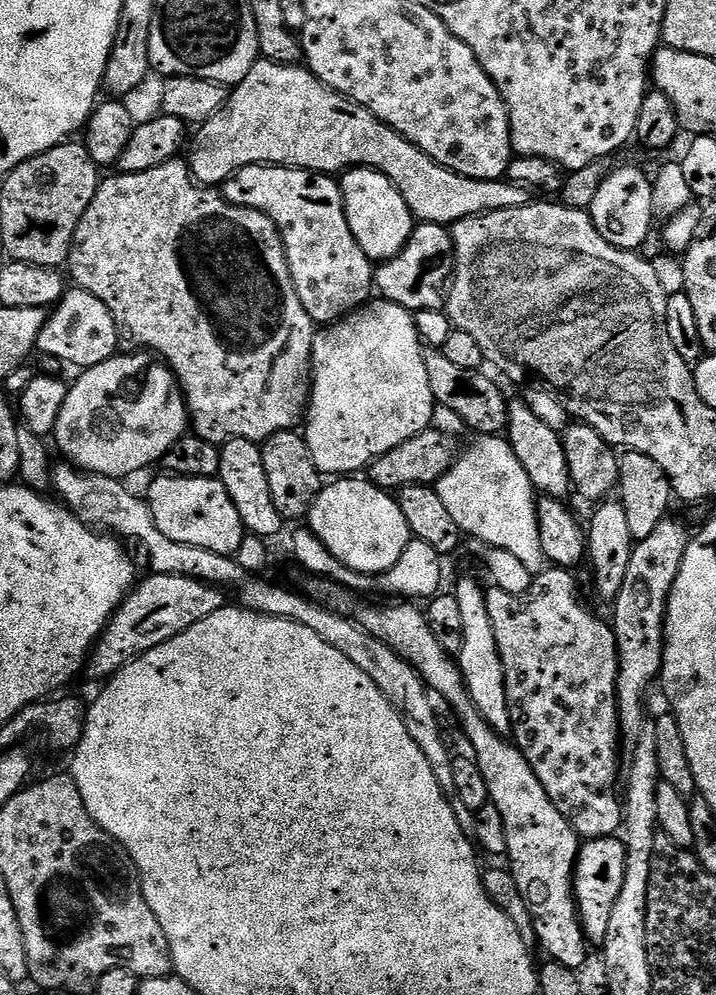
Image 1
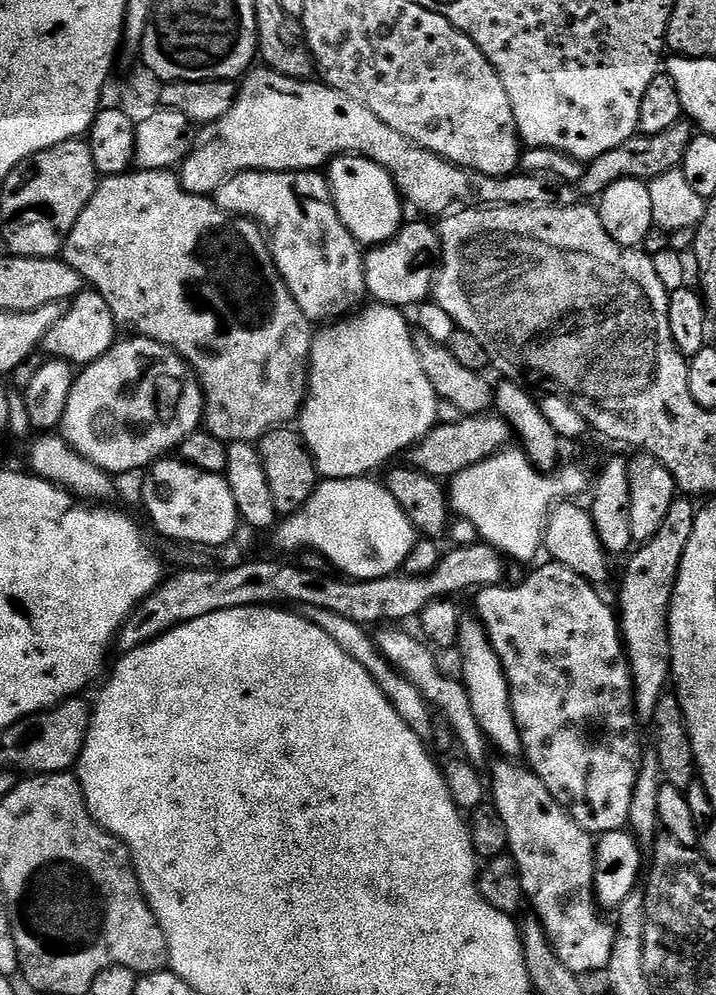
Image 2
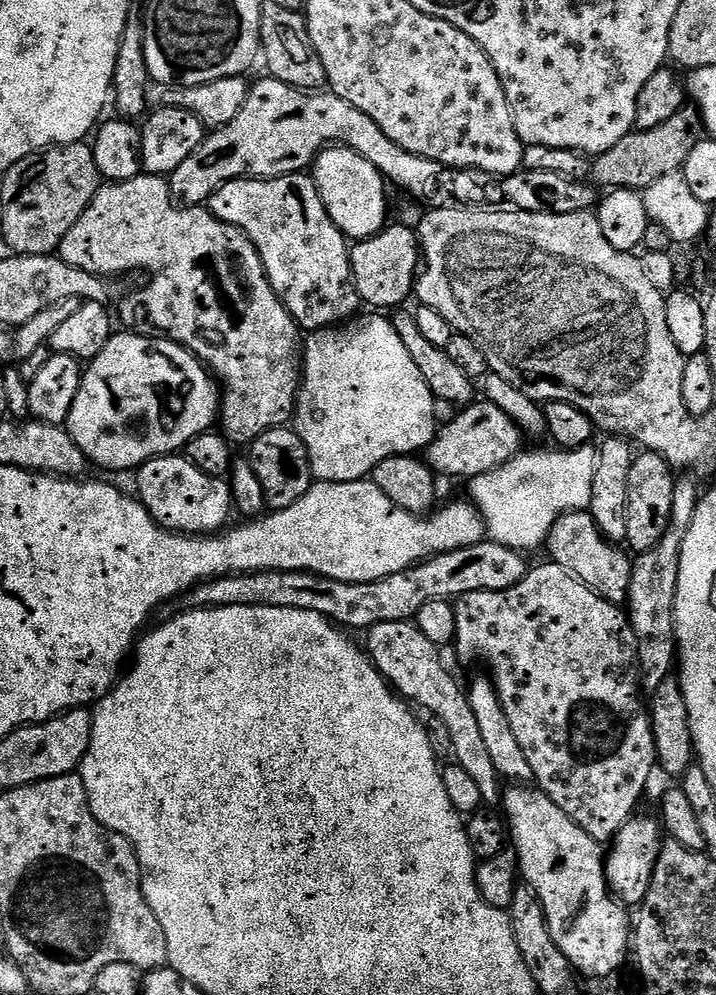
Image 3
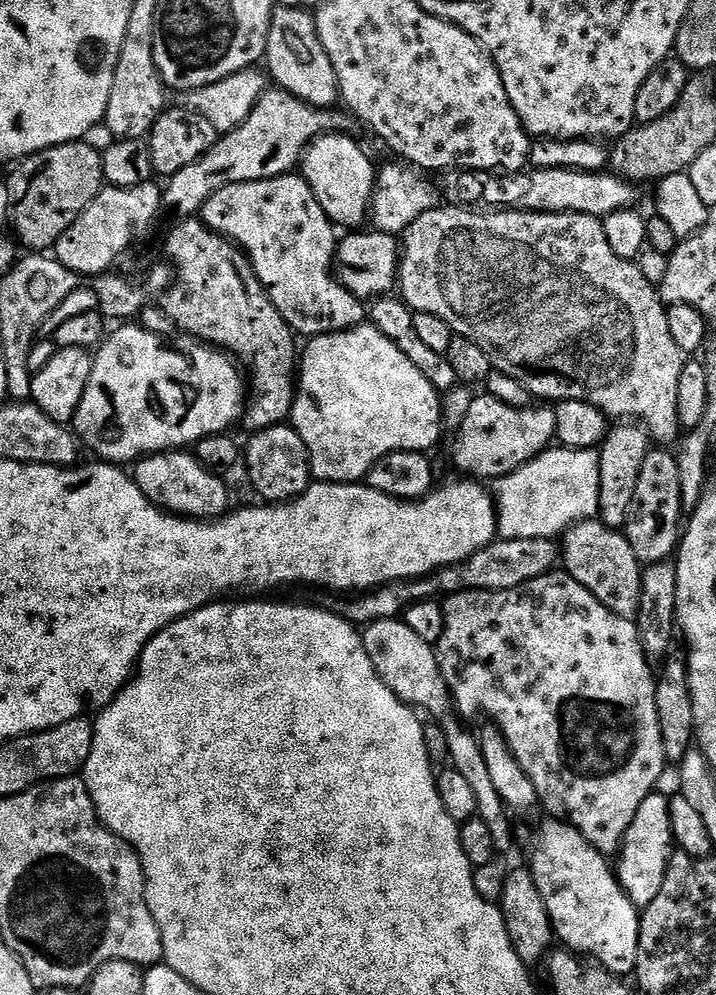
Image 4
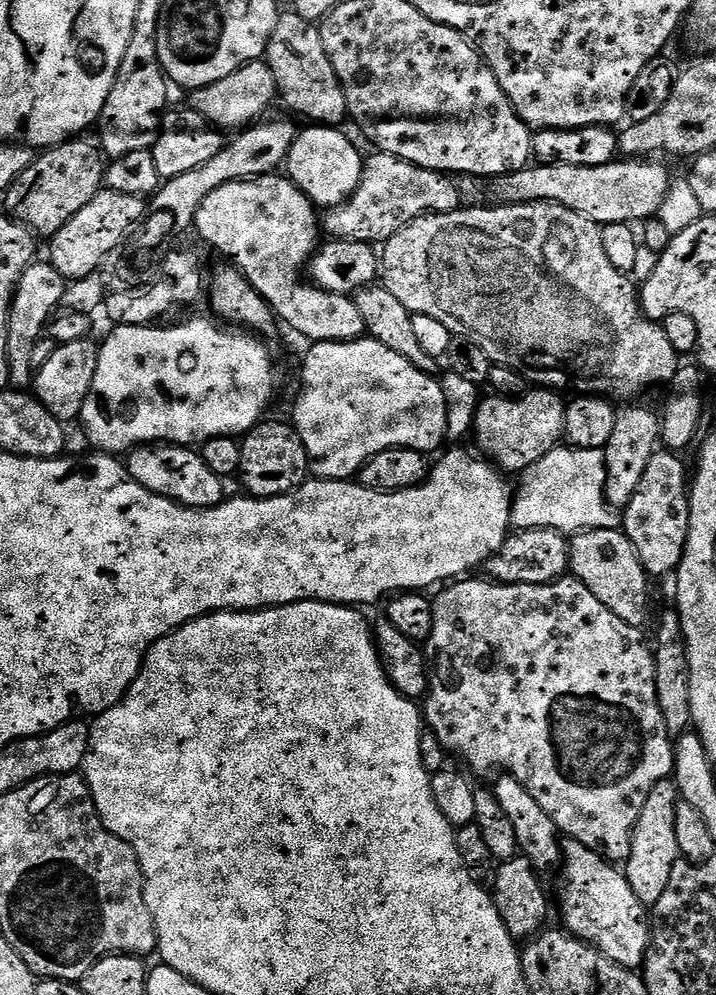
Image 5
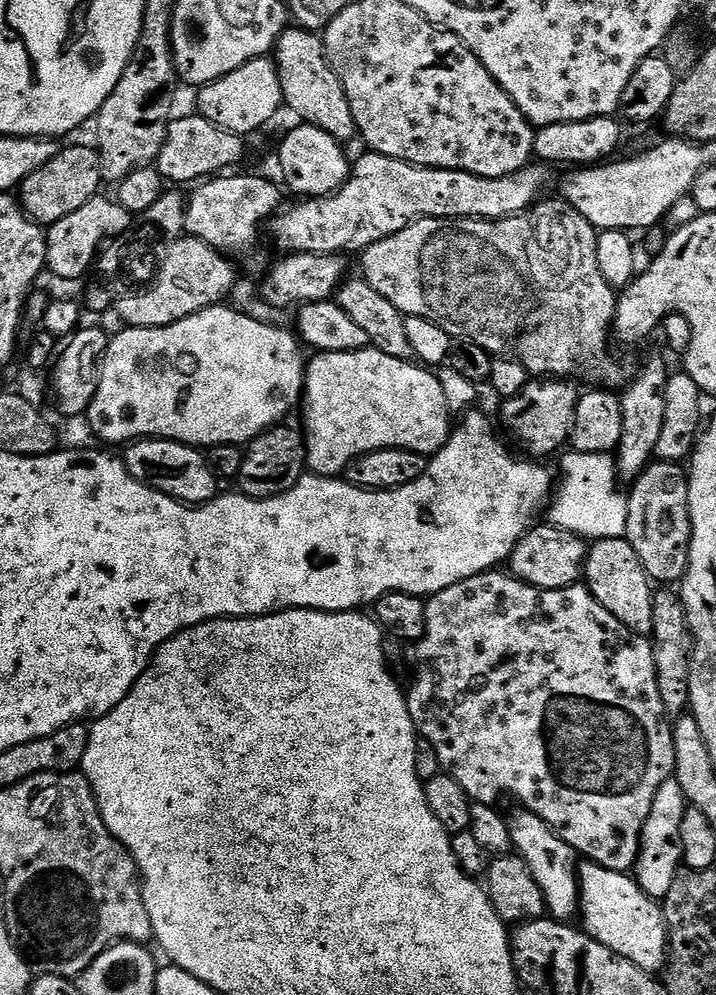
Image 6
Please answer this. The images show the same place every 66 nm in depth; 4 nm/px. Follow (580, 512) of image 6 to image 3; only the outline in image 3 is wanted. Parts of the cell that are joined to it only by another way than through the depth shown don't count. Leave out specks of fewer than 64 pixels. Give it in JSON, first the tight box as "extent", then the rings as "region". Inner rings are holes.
{"extent":[470,446,597,554],"region":[[[585,446],[583,448],[574,448],[571,450],[552,450],[556,452],[528,452],[515,456],[510,462],[506,462],[502,466],[498,466],[494,470],[490,470],[486,474],[478,474],[471,477],[470,484],[472,484],[472,496],[470,496],[471,503],[476,505],[476,509],[480,512],[480,517],[484,519],[484,527],[486,529],[487,539],[498,542],[502,546],[510,546],[515,552],[523,552],[525,554],[531,553],[531,548],[536,548],[547,541],[550,530],[554,526],[554,522],[562,514],[567,512],[583,512],[589,507],[591,502],[591,491],[594,485],[594,474],[597,464],[597,449],[592,446]]]}

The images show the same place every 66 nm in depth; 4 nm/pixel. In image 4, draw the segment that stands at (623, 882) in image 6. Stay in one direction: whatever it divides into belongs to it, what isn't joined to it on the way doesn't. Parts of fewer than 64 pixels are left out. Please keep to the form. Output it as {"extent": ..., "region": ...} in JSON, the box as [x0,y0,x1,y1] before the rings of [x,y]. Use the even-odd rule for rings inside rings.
{"extent":[530,818,641,978],"region":[[[548,818],[545,821],[532,840],[530,867],[534,874],[534,882],[538,882],[538,890],[542,894],[542,899],[546,901],[546,910],[550,910],[550,922],[555,939],[559,943],[561,940],[564,943],[561,945],[565,949],[581,957],[591,958],[612,975],[621,978],[631,977],[636,970],[641,909],[636,908],[634,902],[630,902],[630,898],[622,890],[609,857],[598,851],[574,826],[555,818]]]}

